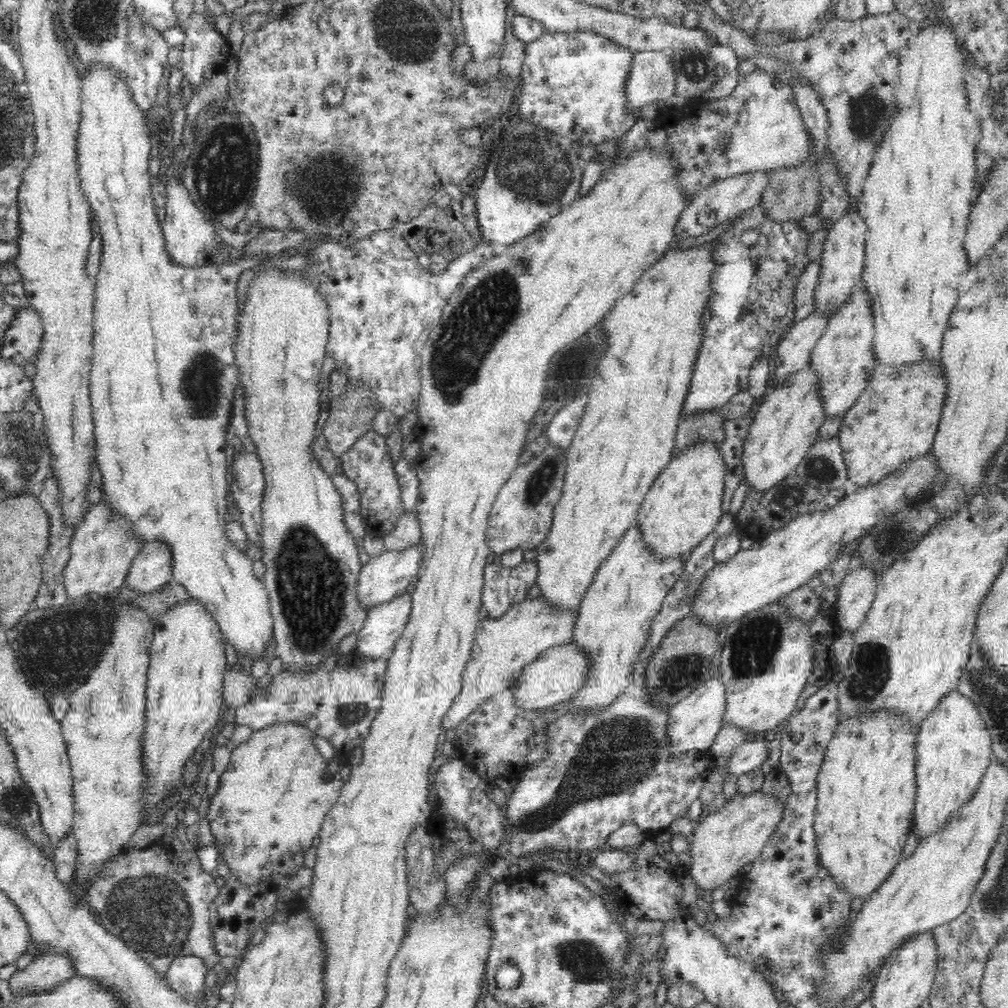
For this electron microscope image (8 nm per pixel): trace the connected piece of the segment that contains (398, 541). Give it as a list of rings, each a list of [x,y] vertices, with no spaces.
[[[418,507],[405,512],[391,530],[384,537],[386,551],[404,550],[406,547],[414,546],[422,539],[422,521]]]

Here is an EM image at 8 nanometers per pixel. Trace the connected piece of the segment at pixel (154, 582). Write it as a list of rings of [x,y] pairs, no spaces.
[[[150,539],[134,560],[126,584],[148,592],[174,576],[174,547],[166,539]]]

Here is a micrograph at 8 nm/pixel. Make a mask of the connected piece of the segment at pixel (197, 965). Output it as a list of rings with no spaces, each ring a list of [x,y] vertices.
[[[180,955],[169,966],[165,981],[178,992],[196,992],[205,987],[208,965],[198,955]]]

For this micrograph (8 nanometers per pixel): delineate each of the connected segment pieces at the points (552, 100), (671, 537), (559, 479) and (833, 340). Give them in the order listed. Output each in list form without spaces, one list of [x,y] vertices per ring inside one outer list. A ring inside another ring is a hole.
[[[546,31],[528,44],[528,56],[519,76],[524,84],[518,98],[520,116],[534,123],[542,123],[548,129],[560,131],[582,146],[608,143],[610,139],[627,133],[640,119],[628,97],[628,82],[636,54],[632,47],[620,45],[603,34],[590,31]]]
[[[710,437],[690,443],[682,452],[676,453],[665,469],[655,478],[641,504],[637,522],[644,531],[644,539],[662,555],[690,554],[720,524],[724,512],[724,492],[728,465],[721,450],[721,443]]]
[[[550,443],[536,458],[520,462],[500,489],[487,524],[487,545],[495,554],[515,548],[535,550],[552,532],[554,510],[564,492],[569,448]]]
[[[858,281],[846,302],[833,313],[822,338],[814,347],[809,364],[822,373],[822,397],[828,417],[844,415],[870,382],[876,360],[876,315],[874,298],[868,285]]]

